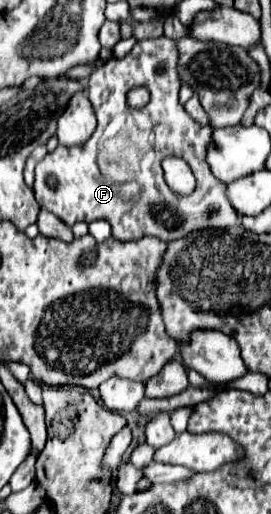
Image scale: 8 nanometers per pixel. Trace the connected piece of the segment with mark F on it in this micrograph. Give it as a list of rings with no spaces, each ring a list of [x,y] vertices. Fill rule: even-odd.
[[[161,37],[161,39],[149,39],[149,41],[139,41],[125,57],[115,59],[105,63],[103,67],[95,69],[89,77],[89,99],[95,107],[97,115],[97,129],[93,137],[81,145],[81,147],[57,147],[53,153],[49,153],[35,169],[35,199],[37,203],[57,215],[63,223],[73,227],[77,221],[97,221],[97,219],[107,219],[113,227],[113,237],[119,241],[133,241],[141,239],[145,235],[159,237],[161,241],[173,241],[183,235],[187,235],[193,229],[205,229],[205,227],[231,227],[237,223],[237,213],[233,211],[231,203],[225,197],[225,185],[215,179],[205,163],[205,147],[209,143],[211,127],[197,123],[179,103],[179,77],[175,71],[177,65],[177,49],[175,41]],[[143,83],[149,93],[151,101],[141,107],[129,107],[127,105],[127,93]],[[181,153],[181,159],[189,163],[193,169],[193,175],[197,179],[197,187],[191,195],[181,197],[175,195],[163,181],[163,169],[161,161],[169,155]],[[53,177],[55,185],[51,187],[47,179]]]

